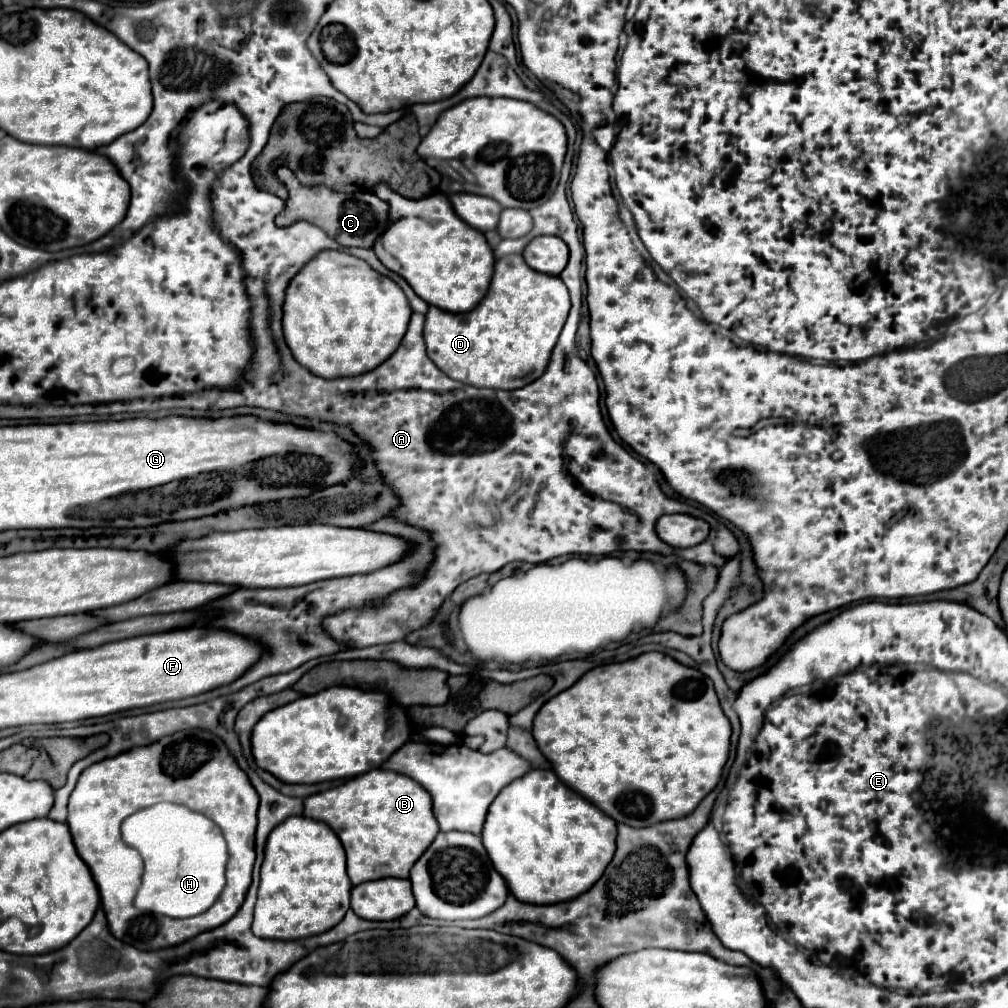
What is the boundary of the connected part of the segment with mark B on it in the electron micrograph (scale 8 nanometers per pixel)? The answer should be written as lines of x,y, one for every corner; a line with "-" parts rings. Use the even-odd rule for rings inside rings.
383,768
307,796
303,814
329,824
341,838
347,852
347,874
353,884
387,876
409,878
413,862
439,832
431,794
413,778

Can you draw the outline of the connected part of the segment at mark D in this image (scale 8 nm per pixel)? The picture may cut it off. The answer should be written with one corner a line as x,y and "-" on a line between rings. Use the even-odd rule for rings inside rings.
509,254
495,262
489,292
473,310
453,314
429,306
423,328
427,354
453,380
515,390
541,376
569,308
569,292
559,276
539,274
525,264
521,254

